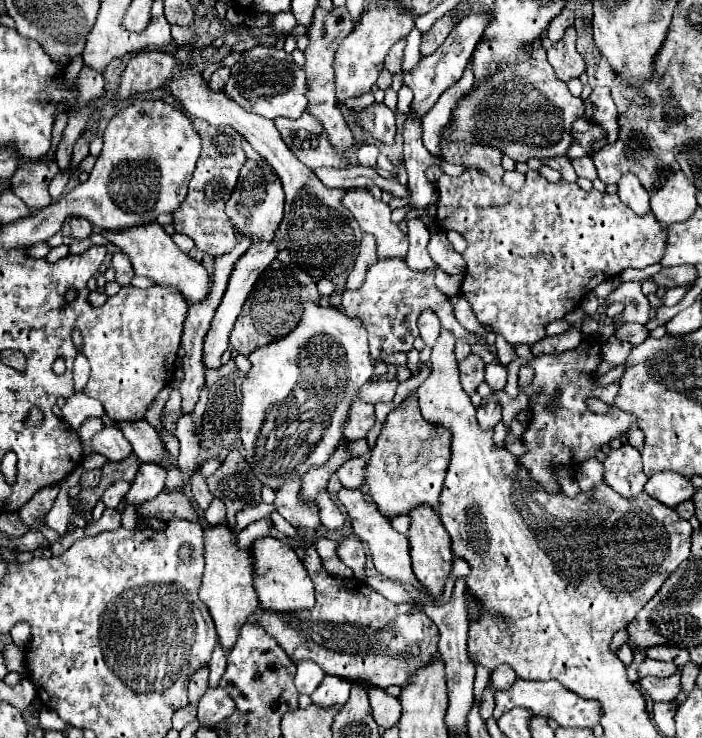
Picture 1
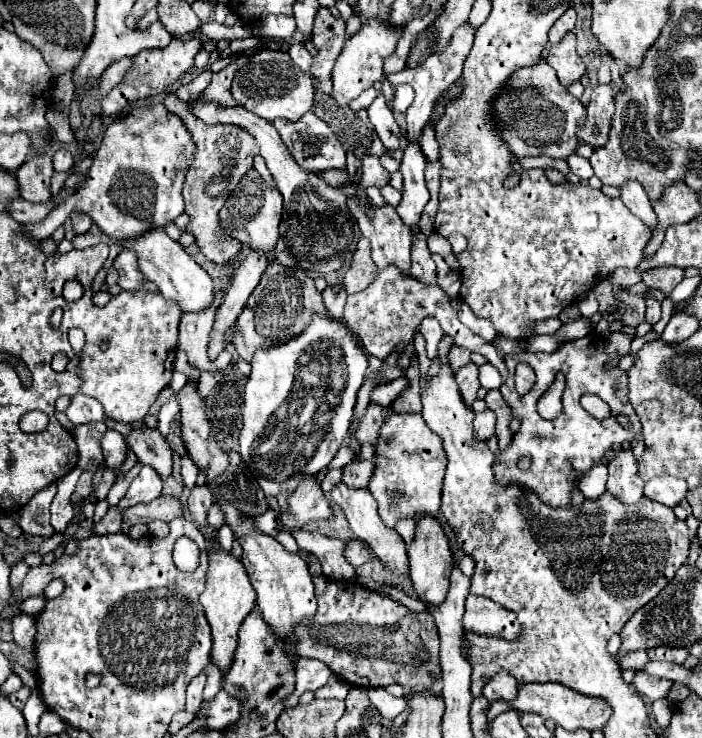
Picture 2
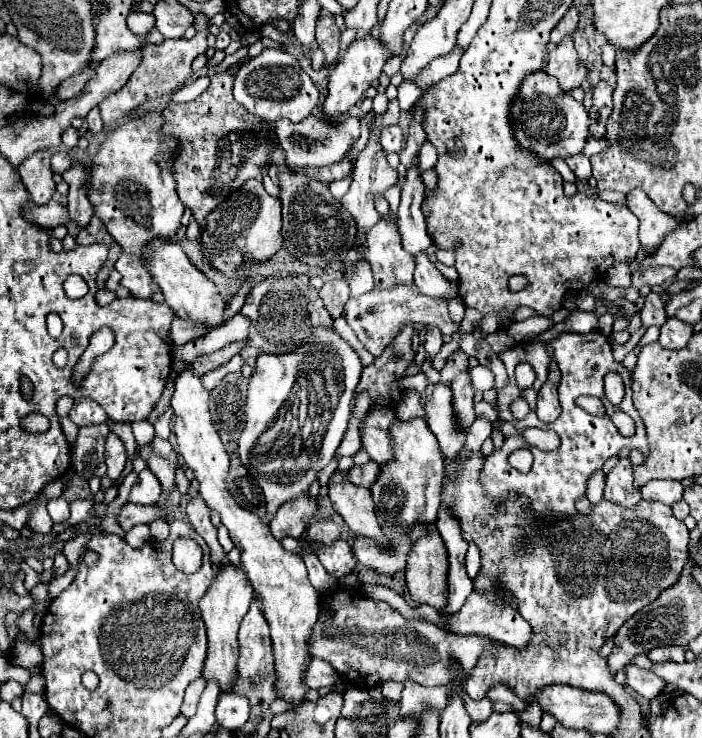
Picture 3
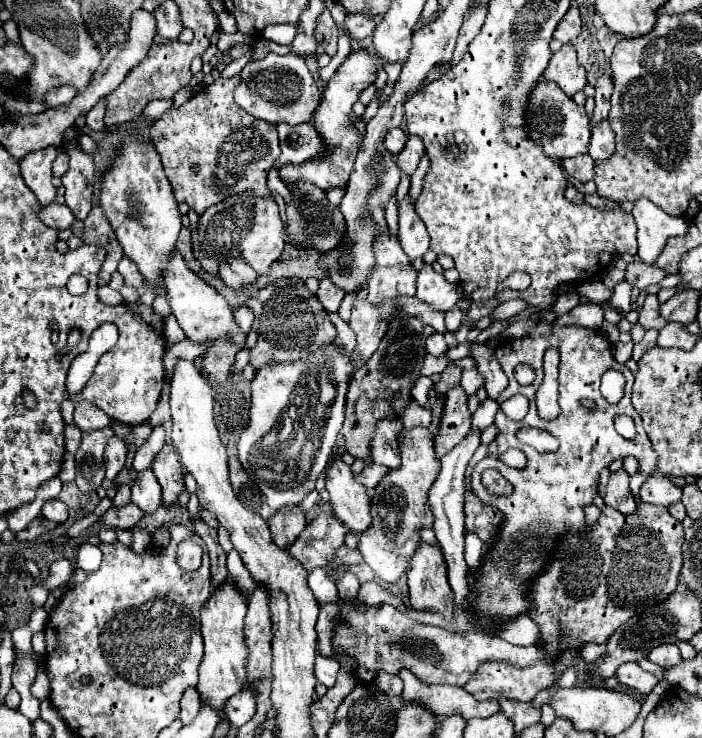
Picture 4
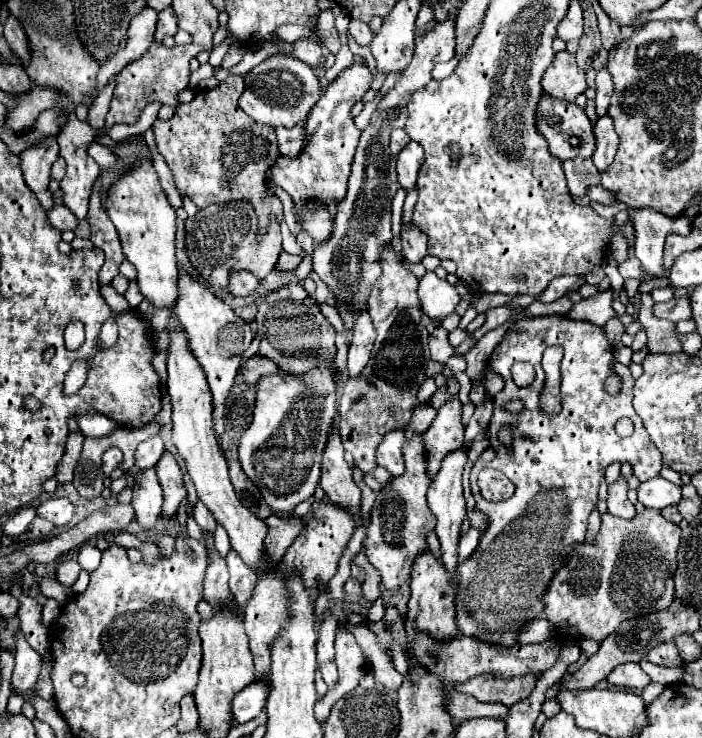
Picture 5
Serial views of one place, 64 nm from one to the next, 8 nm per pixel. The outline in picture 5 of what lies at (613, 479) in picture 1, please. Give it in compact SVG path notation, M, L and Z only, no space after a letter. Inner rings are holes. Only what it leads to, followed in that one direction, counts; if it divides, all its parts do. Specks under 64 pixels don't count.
M618 478L614 484L608 486L608 500L606 500L608 514L624 520L632 520L636 516L636 508L628 502L626 492L628 492L628 486L624 478Z

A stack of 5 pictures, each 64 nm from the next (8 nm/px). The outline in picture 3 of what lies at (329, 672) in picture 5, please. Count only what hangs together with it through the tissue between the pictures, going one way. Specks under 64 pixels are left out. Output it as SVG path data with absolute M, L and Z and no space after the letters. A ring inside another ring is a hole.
M312 658L312 662L308 664L308 674L306 674L306 682L310 688L322 688L322 686L332 686L336 680L340 678L338 670L330 666L330 662L320 660L320 658Z

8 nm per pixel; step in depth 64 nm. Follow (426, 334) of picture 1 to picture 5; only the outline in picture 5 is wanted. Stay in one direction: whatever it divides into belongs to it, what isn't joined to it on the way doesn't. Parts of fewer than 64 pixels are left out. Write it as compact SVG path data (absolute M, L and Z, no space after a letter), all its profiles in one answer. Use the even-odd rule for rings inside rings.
M436 326L430 334L430 354L432 360L438 364L446 364L448 358L454 356L454 346L448 340L448 330L442 326Z

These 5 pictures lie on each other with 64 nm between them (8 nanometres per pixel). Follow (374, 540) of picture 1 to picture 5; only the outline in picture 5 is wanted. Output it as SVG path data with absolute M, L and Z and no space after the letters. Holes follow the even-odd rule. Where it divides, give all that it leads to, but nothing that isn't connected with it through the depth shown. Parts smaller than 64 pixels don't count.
M336 424L332 426L332 432L324 446L320 486L330 502L352 510L352 514L356 514L356 522L360 524L360 488L354 484L352 470L344 460L344 446Z

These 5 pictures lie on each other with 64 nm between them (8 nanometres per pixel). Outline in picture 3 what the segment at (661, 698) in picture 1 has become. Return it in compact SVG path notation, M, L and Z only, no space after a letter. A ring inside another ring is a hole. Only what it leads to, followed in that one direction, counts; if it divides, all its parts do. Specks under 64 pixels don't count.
M628 664L624 670L626 670L626 684L648 700L656 698L660 690L666 686L666 682L660 676L656 676L652 670L642 670L634 664Z

